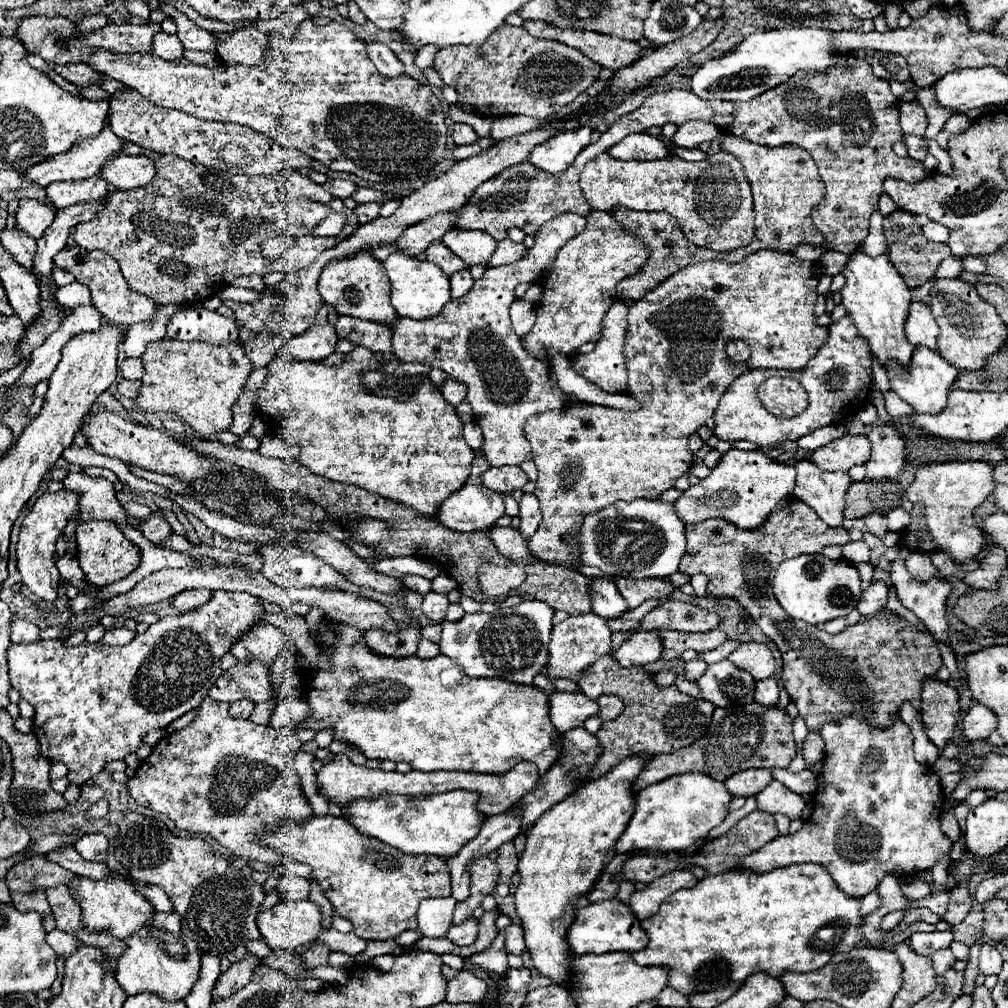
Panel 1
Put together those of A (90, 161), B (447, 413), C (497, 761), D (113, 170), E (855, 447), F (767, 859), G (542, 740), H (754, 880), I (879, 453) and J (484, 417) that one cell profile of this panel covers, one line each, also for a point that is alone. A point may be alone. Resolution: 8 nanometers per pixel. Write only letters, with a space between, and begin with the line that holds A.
A
B
C G
D
E
F
H
I
J

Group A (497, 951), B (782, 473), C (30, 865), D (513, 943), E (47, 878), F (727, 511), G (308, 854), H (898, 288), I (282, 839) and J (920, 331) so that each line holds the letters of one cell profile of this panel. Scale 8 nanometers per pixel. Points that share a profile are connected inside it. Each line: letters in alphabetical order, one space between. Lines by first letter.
A
B F
C E
D
G I
H
J

